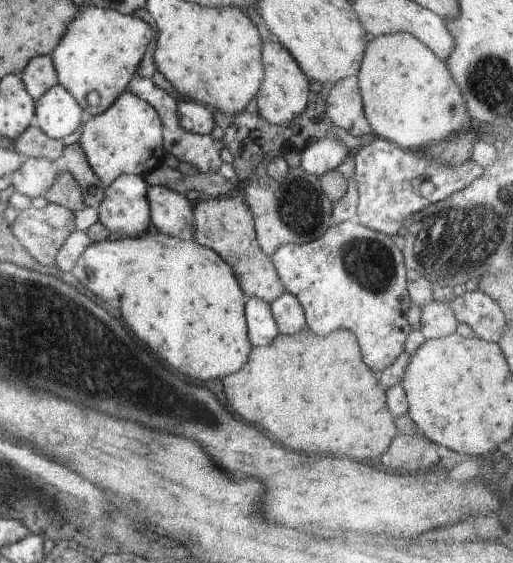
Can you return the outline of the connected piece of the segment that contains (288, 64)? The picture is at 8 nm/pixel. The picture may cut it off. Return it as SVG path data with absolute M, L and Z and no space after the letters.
M269 41L263 44L262 61L264 77L255 95L259 114L274 125L292 122L306 109L310 100L310 80L280 42Z

